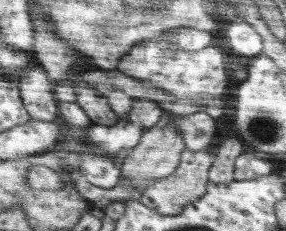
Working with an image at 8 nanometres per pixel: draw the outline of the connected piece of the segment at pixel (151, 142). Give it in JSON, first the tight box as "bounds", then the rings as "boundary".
{"bounds":[118,111,185,189],"boundary":[[[165,111],[163,117],[143,135],[140,145],[128,152],[130,154],[126,159],[118,161],[121,170],[120,182],[126,179],[134,188],[141,186],[145,189],[150,181],[164,178],[174,172],[185,150],[184,140],[176,131],[177,126],[171,121],[171,113]]]}

